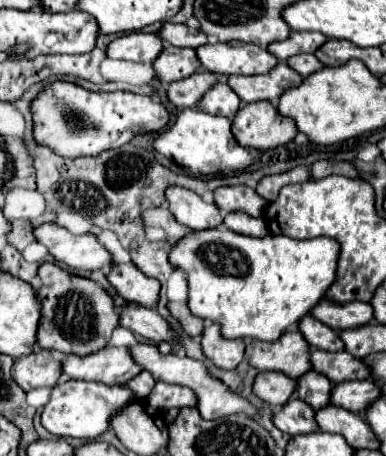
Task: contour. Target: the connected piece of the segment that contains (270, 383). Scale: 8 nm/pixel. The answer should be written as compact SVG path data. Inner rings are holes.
M263 371L257 375L255 379L255 393L267 401L271 407L283 407L283 403L287 403L293 393L295 393L295 379L283 375L283 373L275 373L275 371Z

